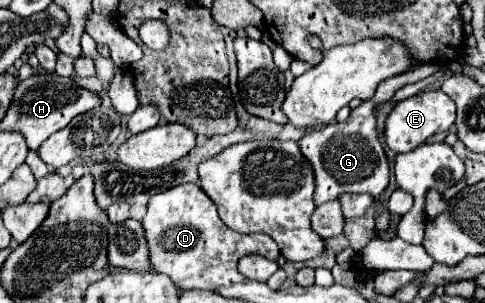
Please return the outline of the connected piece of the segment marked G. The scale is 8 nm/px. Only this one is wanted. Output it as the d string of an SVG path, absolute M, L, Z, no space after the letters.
M424 63L418 69L412 69L404 73L402 77L390 77L384 79L372 101L364 101L358 109L350 113L350 117L344 123L330 123L320 129L306 131L302 139L298 141L298 147L302 155L310 161L312 171L314 171L314 181L316 181L316 191L314 191L314 203L322 205L326 201L334 201L340 193L370 193L374 199L378 199L388 183L390 183L390 169L388 169L388 159L384 155L382 143L378 139L376 131L376 117L374 117L374 107L380 103L386 103L392 99L392 95L404 87L406 83L416 83L434 71L438 71L442 63Z

